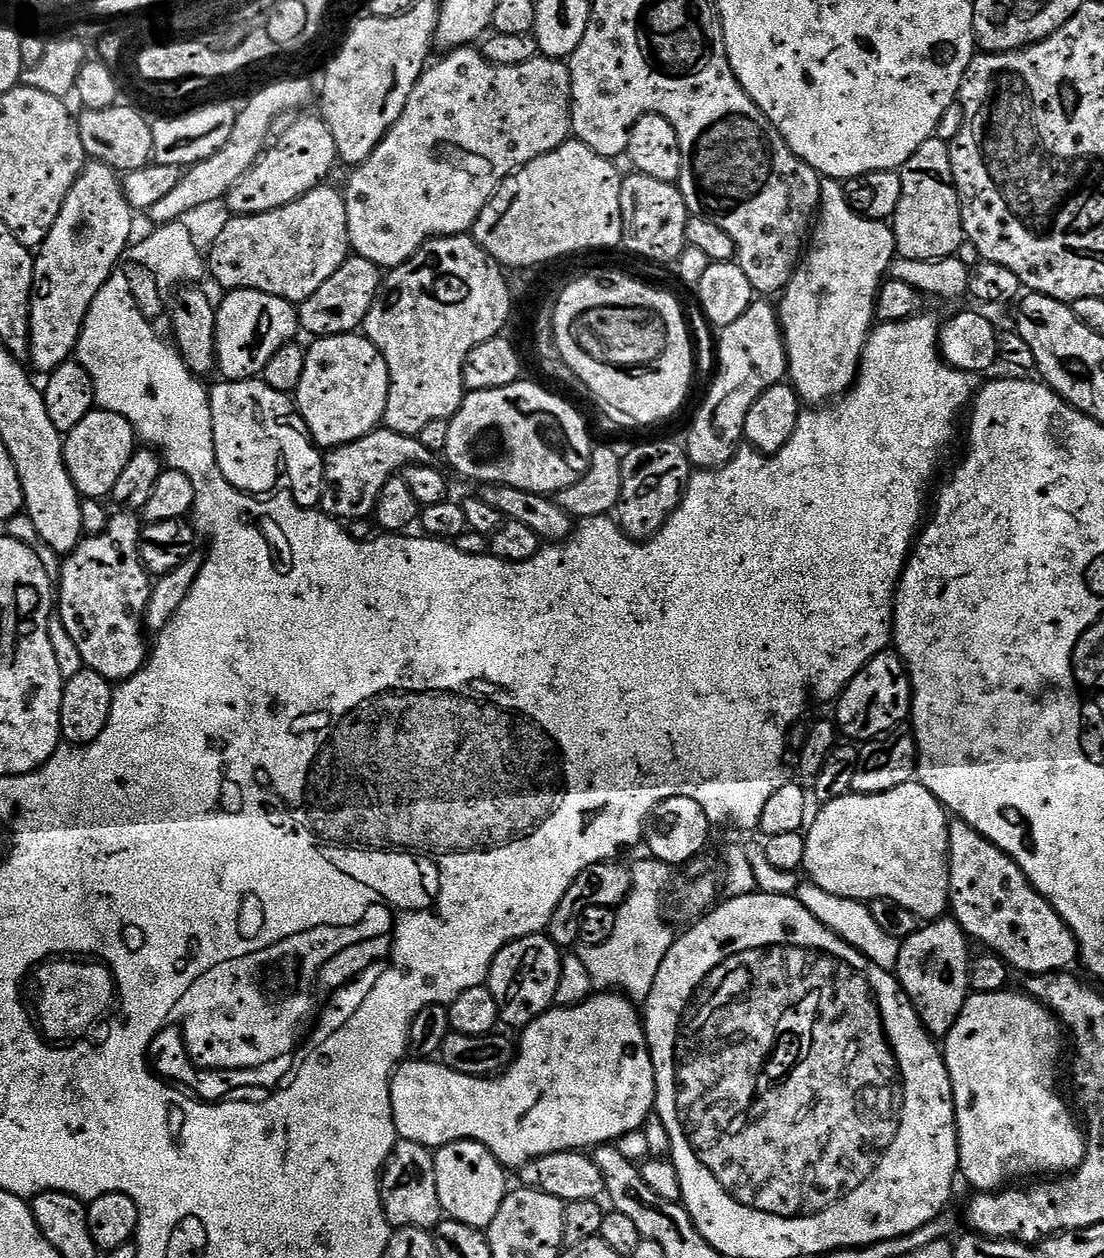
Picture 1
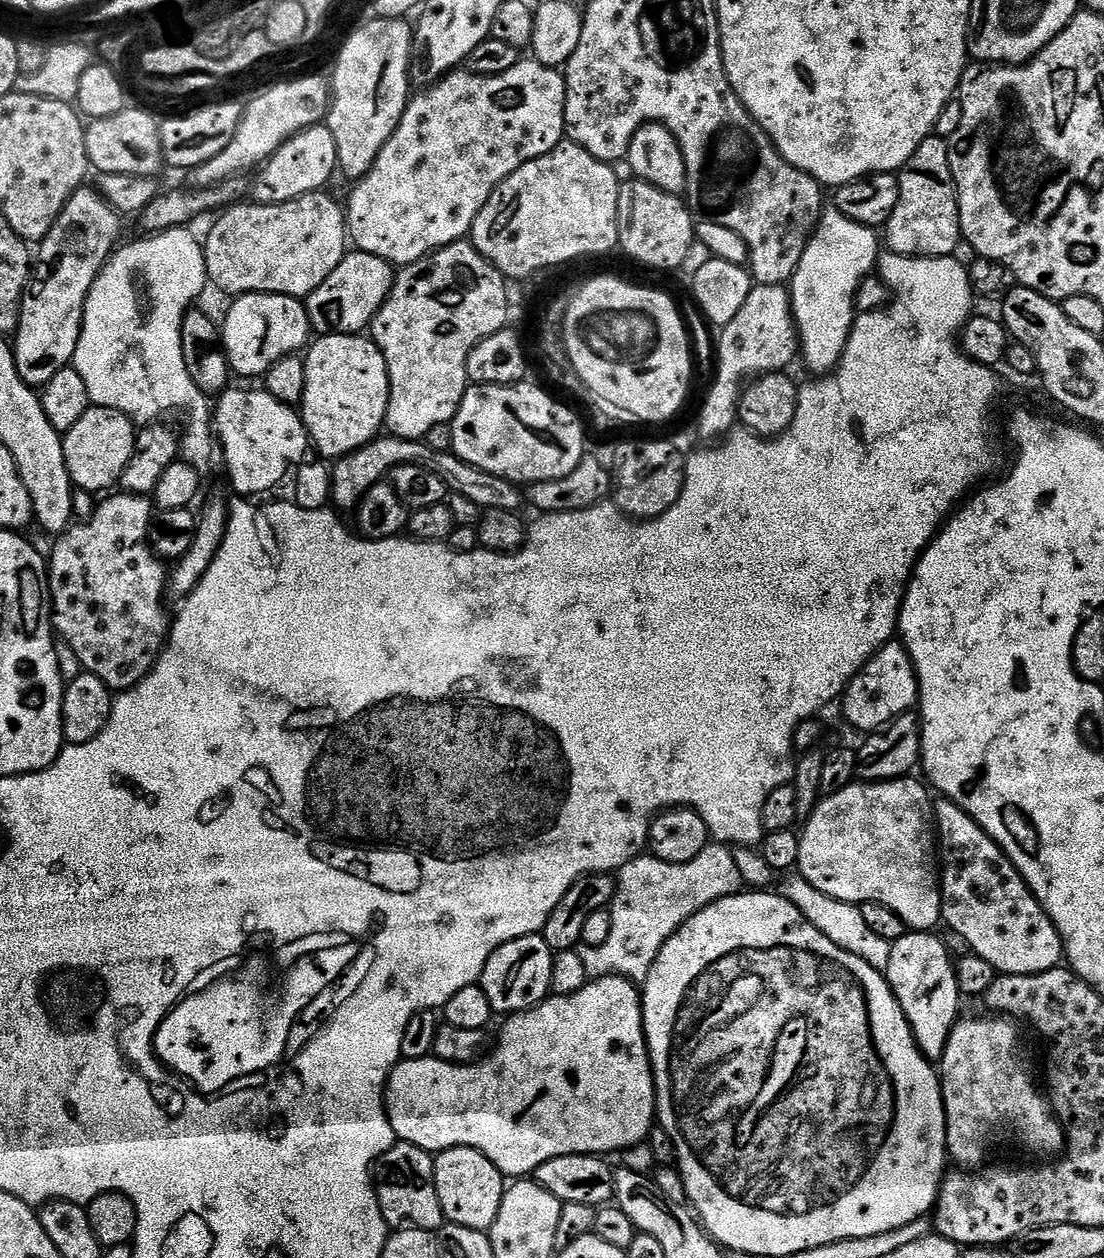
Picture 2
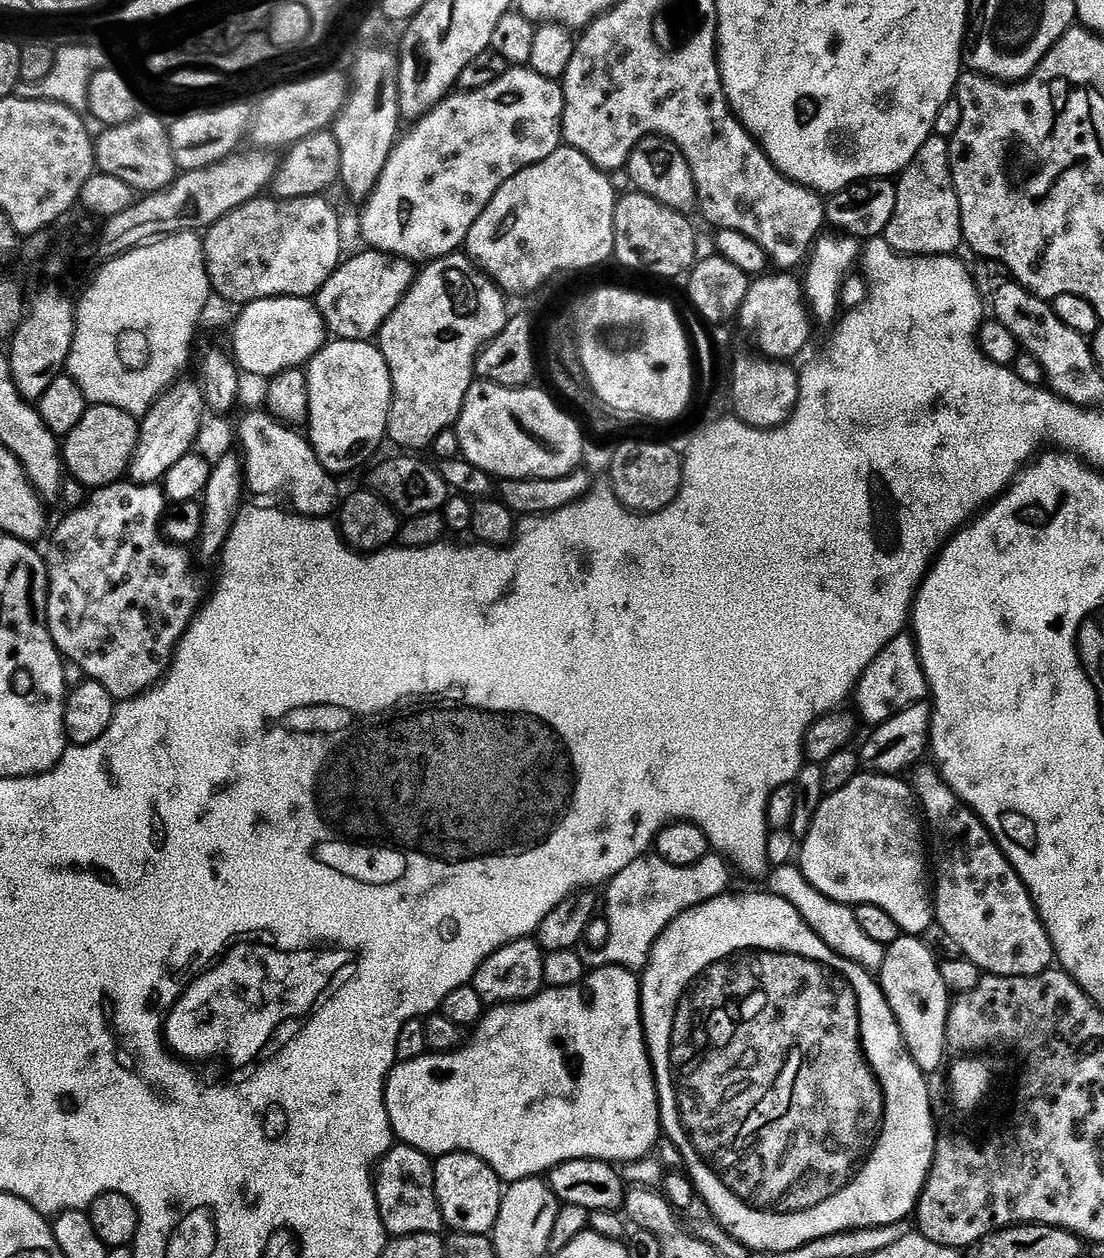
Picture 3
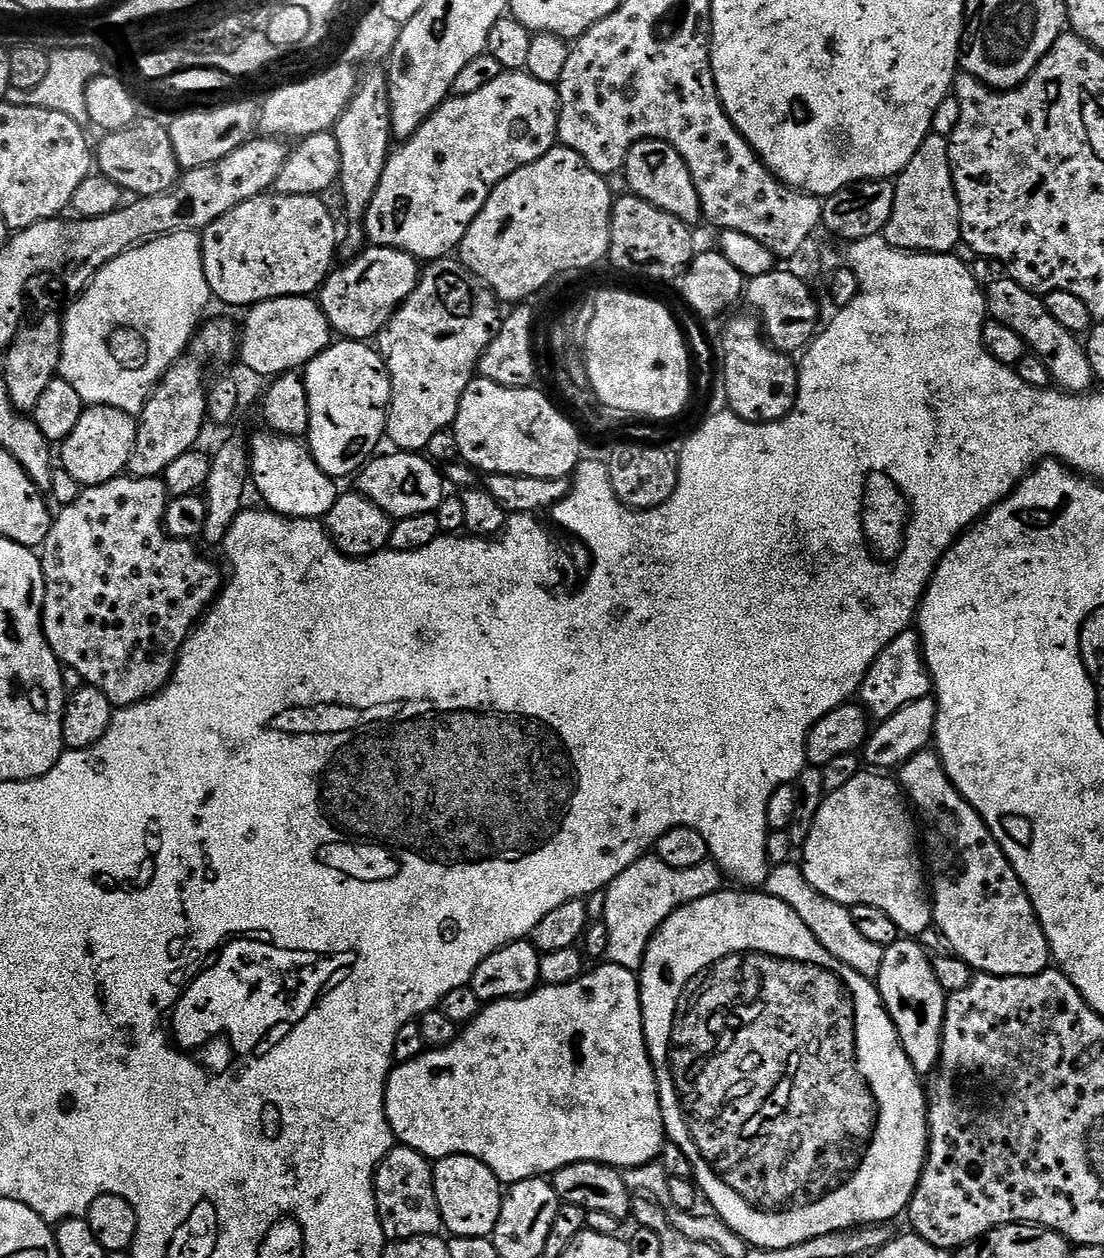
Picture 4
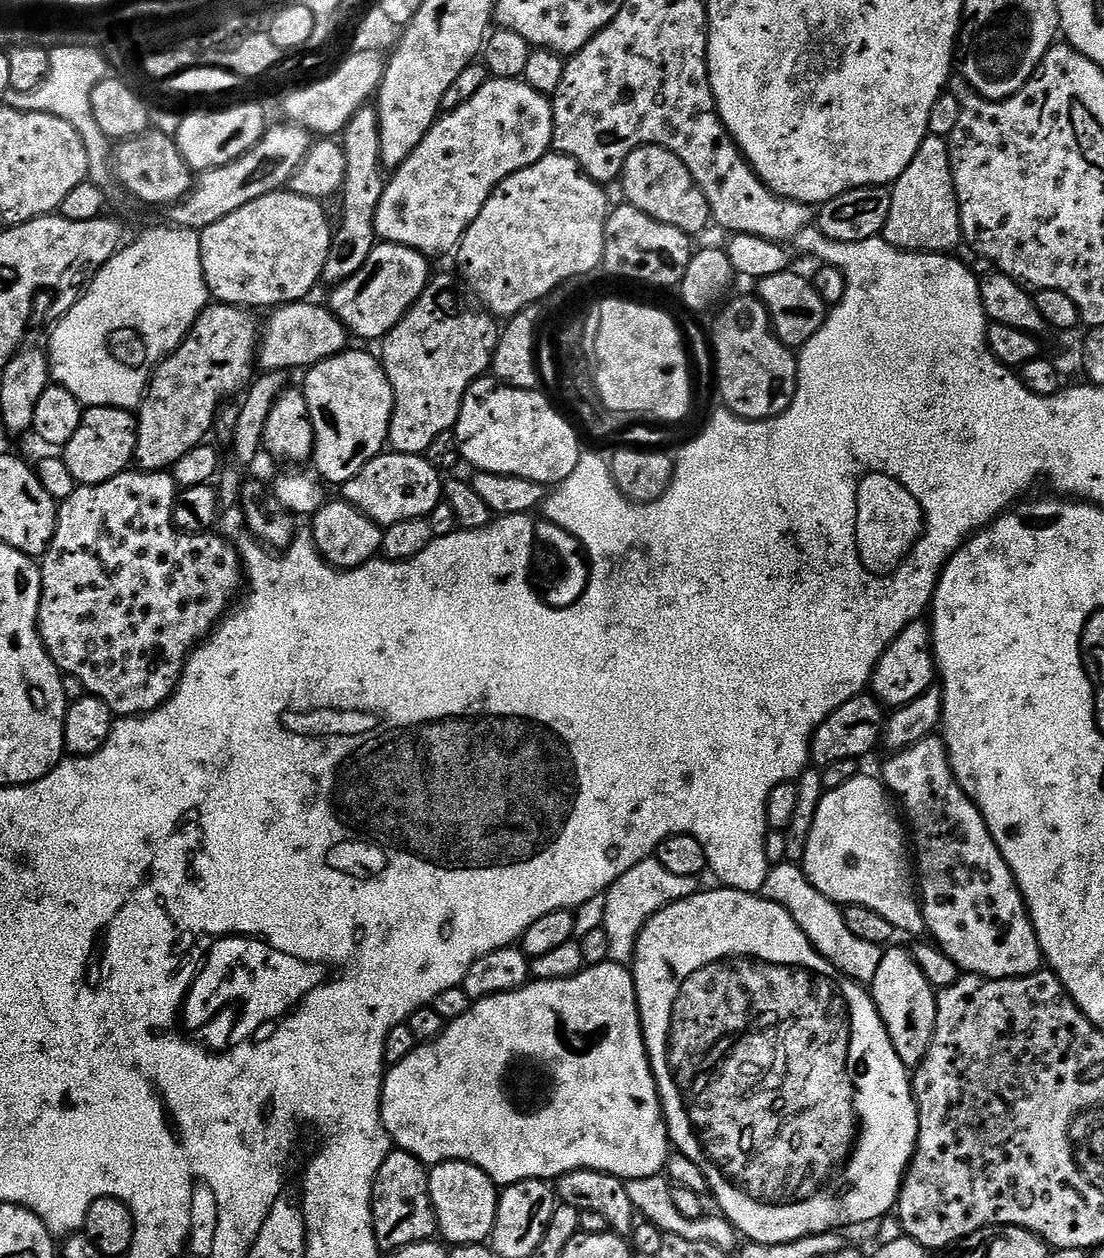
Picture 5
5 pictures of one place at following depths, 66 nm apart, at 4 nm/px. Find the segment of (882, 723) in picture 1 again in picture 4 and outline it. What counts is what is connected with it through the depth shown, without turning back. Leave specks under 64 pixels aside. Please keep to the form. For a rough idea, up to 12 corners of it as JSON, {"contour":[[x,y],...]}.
{"contour":[[920,633],[898,634],[858,700],[873,721],[933,691]]}

